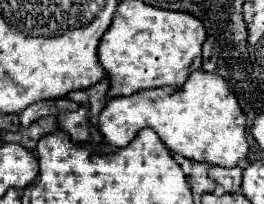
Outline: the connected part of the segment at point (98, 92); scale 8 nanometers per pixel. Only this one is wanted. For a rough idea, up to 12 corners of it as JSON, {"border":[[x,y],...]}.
{"border":[[109,80],[93,88],[71,92],[75,102],[89,102],[89,118],[95,120],[107,104]]}

